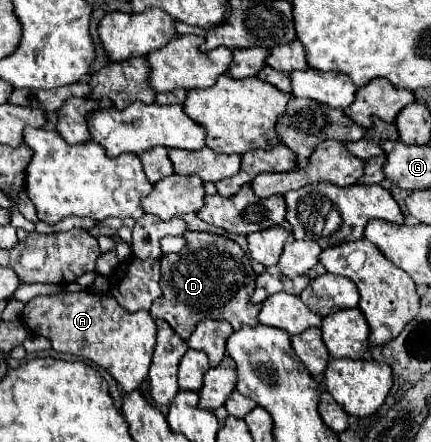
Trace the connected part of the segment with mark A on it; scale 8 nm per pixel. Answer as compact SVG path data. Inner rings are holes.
M81 290L81 292L59 292L59 294L49 294L49 296L35 296L25 304L21 320L33 334L47 338L55 352L83 356L83 358L95 362L97 366L101 366L103 370L107 370L115 378L115 382L121 386L123 392L137 390L141 386L141 382L147 378L151 354L155 348L155 334L157 334L155 322L147 310L129 312L129 310L121 308L111 294L97 296L89 290Z

